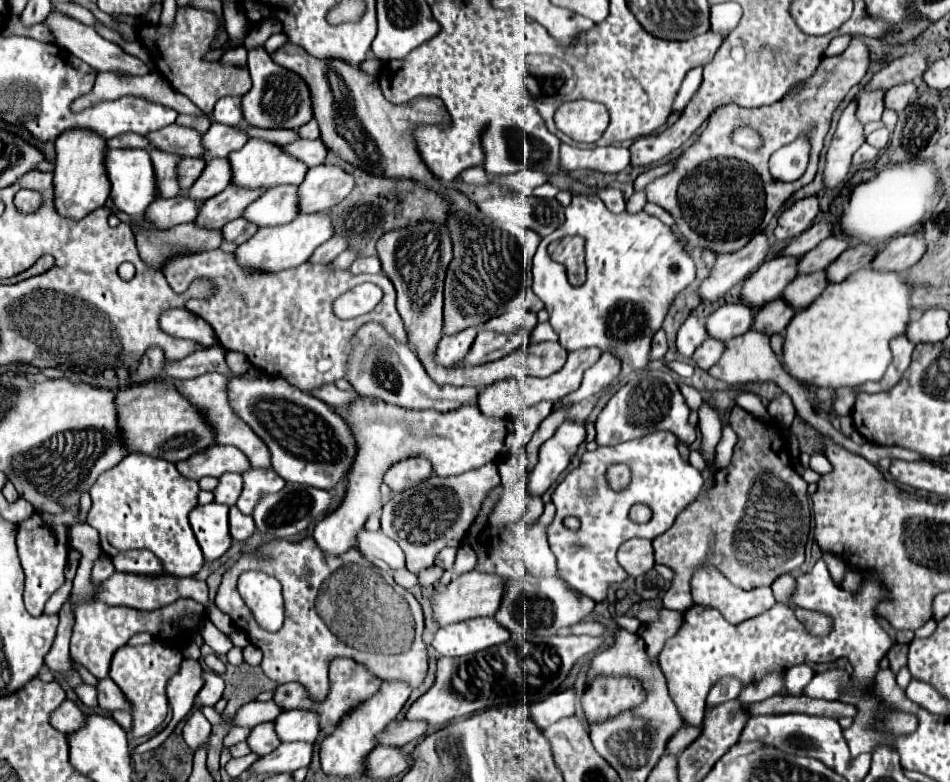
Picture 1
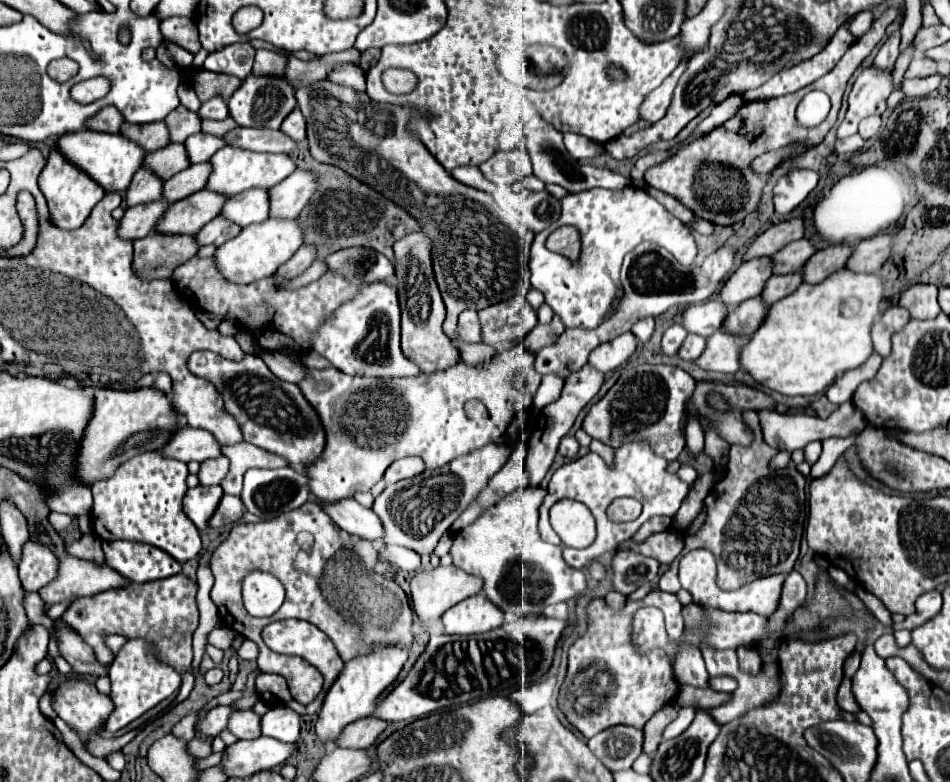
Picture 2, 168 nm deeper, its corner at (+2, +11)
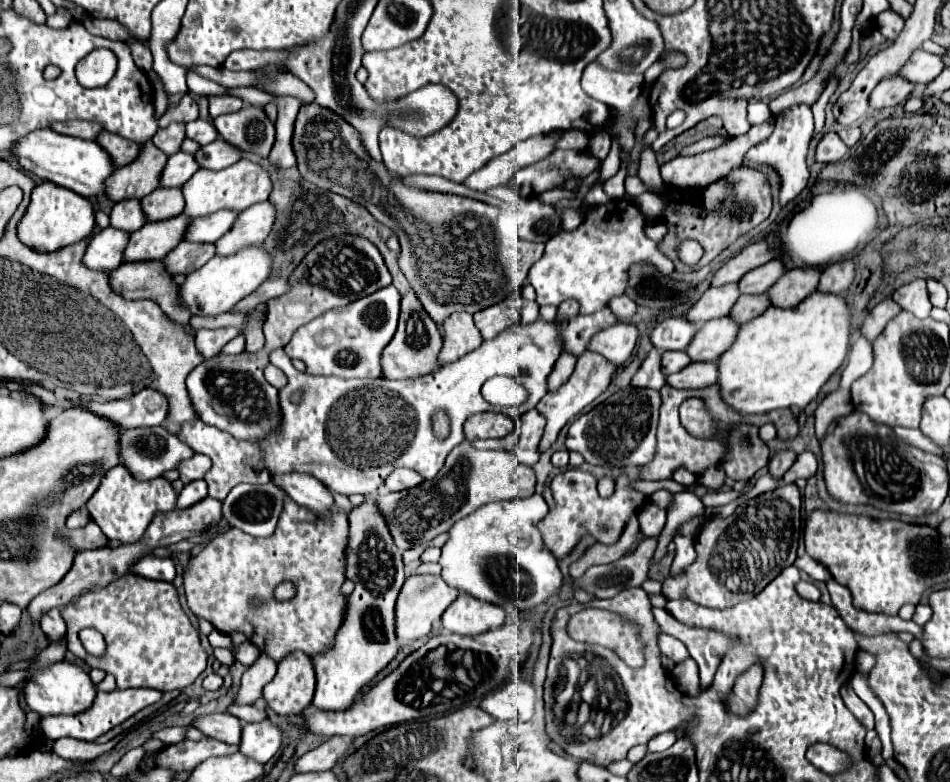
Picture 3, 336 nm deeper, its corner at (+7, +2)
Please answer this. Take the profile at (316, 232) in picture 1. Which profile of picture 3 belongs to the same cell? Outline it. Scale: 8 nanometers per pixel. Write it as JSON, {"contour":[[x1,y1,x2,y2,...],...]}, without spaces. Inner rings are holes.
{"contour":[[262,245,244,247,236,251,236,255,214,257,200,269,192,271,184,285,180,285,180,299,188,305,192,315,218,315,230,311,238,301,250,295,256,287,260,287,272,271,272,255,264,251]]}

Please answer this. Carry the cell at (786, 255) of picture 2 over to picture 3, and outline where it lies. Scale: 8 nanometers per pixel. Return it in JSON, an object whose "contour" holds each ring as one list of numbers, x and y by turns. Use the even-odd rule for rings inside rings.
{"contour":[[772,259,766,265,752,269,748,275,740,279,742,293,766,293,782,275,786,273,786,265,780,259]]}

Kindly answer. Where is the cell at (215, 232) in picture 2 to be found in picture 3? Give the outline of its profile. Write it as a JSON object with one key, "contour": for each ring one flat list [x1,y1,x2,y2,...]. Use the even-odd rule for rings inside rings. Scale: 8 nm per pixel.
{"contour":[[182,241,164,259,164,265,166,265,170,275,192,273,198,267,202,267,204,263,208,263,214,255,216,255,216,245,214,243,190,243,190,241]]}

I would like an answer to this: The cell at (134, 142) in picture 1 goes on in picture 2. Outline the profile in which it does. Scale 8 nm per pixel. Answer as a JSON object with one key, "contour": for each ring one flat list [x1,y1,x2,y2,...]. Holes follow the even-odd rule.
{"contour":[[105,106,103,110,99,110,95,116,89,118,89,122,85,122,85,126,89,130,97,130,97,132,109,132,109,134,117,134,119,128,123,124,121,112,115,106]]}

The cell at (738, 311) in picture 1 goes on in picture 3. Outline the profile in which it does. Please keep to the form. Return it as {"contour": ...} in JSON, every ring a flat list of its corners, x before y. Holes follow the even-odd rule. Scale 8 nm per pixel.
{"contour":[[668,317,656,325,656,329,650,333,650,339,660,351,686,351,696,331,698,327,688,323,684,317]]}

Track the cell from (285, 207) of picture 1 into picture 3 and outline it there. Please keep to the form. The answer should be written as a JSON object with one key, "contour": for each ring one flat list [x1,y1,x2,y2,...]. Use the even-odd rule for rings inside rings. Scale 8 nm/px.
{"contour":[[216,211,208,217,192,219,186,237,196,243,216,243,220,235,226,235,232,229,232,223,236,223,238,211]]}

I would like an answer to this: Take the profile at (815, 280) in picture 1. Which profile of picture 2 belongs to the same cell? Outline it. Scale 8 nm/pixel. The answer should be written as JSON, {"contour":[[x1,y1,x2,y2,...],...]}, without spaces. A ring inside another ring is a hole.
{"contour":[[797,272,795,274,783,274,783,276,771,276,765,282,761,298,771,306,773,302,785,298,787,294,793,294,801,282,803,282,801,274,797,274]]}

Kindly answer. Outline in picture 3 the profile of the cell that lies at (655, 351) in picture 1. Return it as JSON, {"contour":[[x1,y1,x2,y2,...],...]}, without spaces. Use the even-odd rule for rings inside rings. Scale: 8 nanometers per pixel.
{"contour":[[618,295,618,297,612,297,608,307,614,311,614,315,624,321,624,323,632,323,632,317,636,315,636,303,632,299,628,299,626,295]]}

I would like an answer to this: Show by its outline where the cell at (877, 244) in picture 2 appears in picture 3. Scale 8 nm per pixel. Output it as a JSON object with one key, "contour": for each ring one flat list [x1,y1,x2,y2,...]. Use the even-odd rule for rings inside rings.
{"contour":[[852,259,828,265,822,271,818,291,824,291,824,293,844,293,852,285,854,275,856,275,856,269,854,269,854,261]]}

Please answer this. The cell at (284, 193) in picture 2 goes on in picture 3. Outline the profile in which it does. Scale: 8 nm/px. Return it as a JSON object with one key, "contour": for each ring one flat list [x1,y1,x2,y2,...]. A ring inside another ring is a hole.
{"contour":[[270,201,256,203,242,211,236,225,228,231,228,235,216,241,216,255,232,255,242,247,260,245,270,235,276,221,276,207]]}

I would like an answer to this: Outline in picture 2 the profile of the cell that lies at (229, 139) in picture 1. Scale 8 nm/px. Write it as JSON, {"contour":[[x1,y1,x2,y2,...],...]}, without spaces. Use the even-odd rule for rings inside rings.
{"contour":[[193,134,183,142,187,154,189,154,189,162,191,164,201,164,207,162,219,148,225,146,225,142,221,142,221,138,217,136,209,136,209,134]]}

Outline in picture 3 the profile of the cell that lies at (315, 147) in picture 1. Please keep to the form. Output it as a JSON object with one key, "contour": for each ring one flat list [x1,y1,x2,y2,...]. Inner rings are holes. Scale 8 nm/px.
{"contour":[[218,137,210,145,200,147,196,153,196,161,200,163,200,167,208,167,208,169,216,169,216,171,226,169,240,159,242,159,242,151,238,147,230,147,230,143,224,141,222,137]]}

